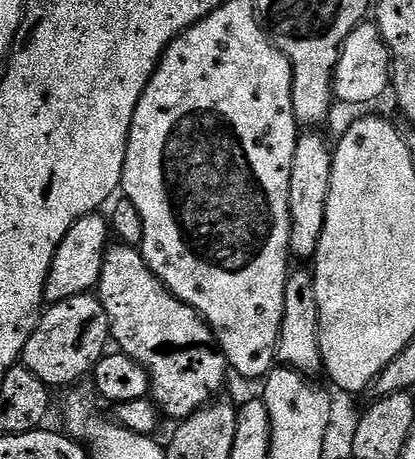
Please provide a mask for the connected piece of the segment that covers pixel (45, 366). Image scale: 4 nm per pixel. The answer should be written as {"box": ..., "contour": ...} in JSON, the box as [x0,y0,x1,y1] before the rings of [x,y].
{"box":[20,292,110,390],"contour":[[[88,292],[76,294],[76,298],[68,298],[64,302],[50,304],[43,311],[42,317],[38,319],[36,330],[30,335],[24,346],[20,363],[28,370],[32,370],[32,374],[36,374],[36,378],[40,378],[40,382],[44,382],[51,389],[57,390],[57,388],[64,387],[65,384],[76,383],[81,376],[89,377],[107,351],[106,340],[108,344],[110,339],[108,314],[104,314],[104,306],[98,301],[97,295]]]}

